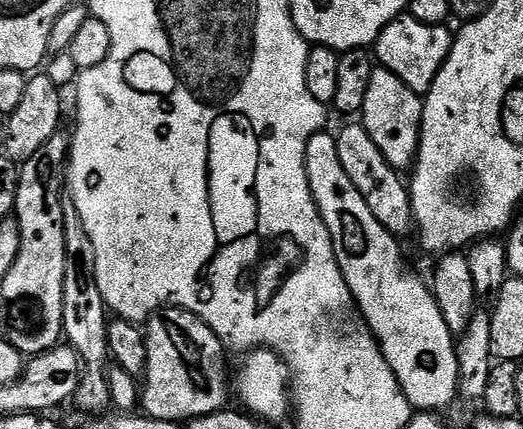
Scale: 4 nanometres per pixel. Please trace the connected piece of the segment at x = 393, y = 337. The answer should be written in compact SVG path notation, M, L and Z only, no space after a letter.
M323 132L308 140L306 153L308 168L308 184L312 188L312 196L328 232L332 236L332 248L336 260L340 264L340 272L350 289L350 296L356 310L359 310L361 321L373 334L388 360L404 396L411 407L418 412L442 412L442 409L453 407L458 396L458 347L456 336L448 328L444 320L444 312L440 312L440 304L436 304L434 291L426 286L406 267L406 258L398 247L399 239L372 216L372 208L368 208L368 200L360 196L360 188L352 184L348 172L344 172L340 164L340 155L336 149L336 137L333 133Z

